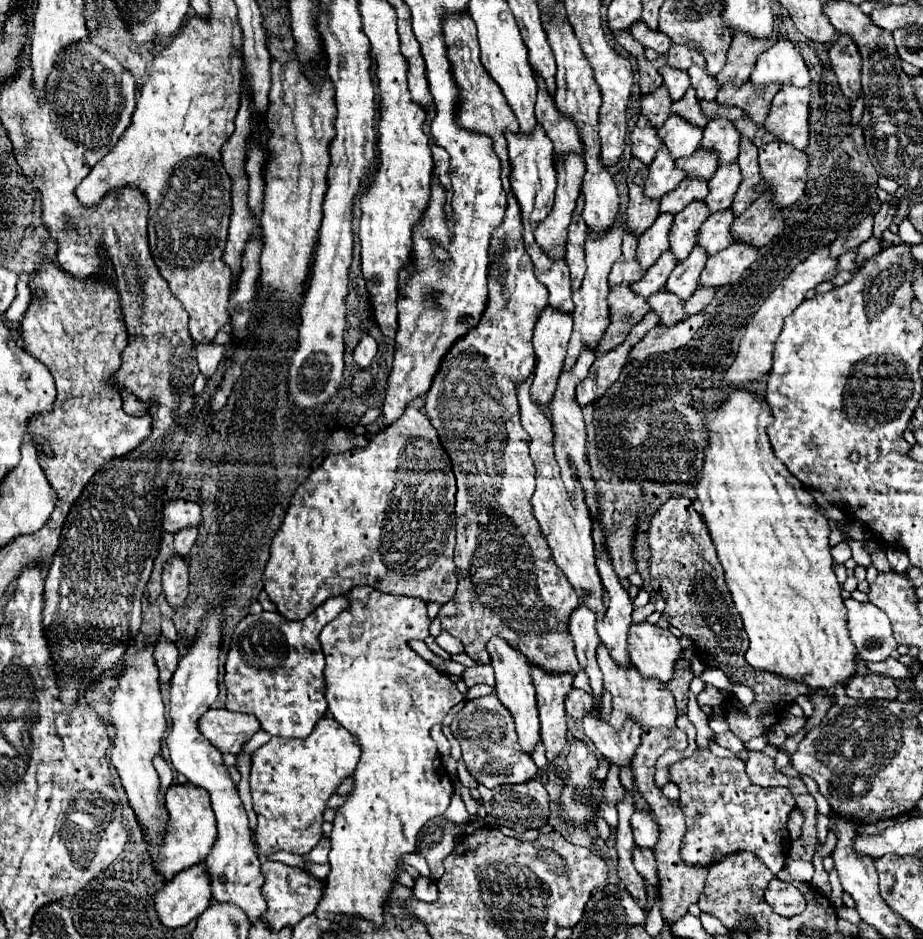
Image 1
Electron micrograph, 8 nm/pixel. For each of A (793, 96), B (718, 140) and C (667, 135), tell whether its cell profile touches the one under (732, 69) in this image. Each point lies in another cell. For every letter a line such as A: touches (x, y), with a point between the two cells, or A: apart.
A: apart
B: apart
C: apart

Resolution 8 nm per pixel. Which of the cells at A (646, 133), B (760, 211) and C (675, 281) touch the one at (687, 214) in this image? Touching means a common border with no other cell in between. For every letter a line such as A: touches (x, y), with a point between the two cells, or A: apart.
A: apart
B: apart
C: touches (687, 256)

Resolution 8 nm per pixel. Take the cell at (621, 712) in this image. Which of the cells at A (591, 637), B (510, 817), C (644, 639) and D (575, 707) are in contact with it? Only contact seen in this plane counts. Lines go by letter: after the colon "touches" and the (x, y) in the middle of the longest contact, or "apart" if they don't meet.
A: touches (600, 667)
B: apart
C: touches (648, 677)
D: apart

